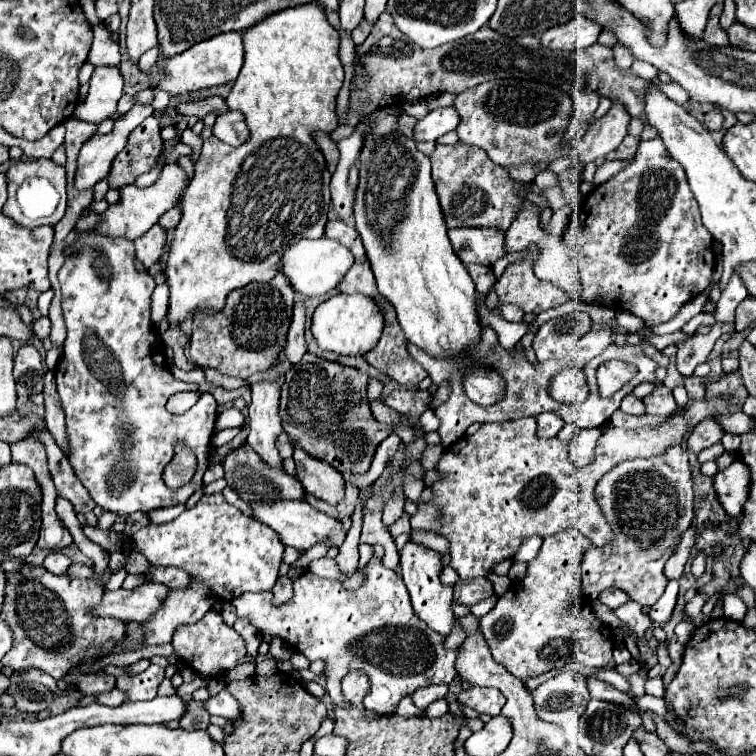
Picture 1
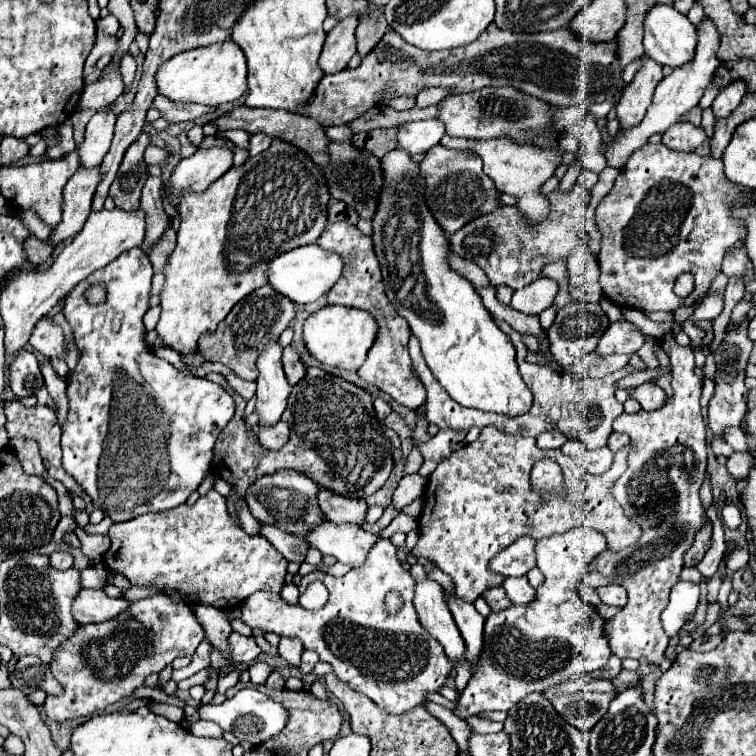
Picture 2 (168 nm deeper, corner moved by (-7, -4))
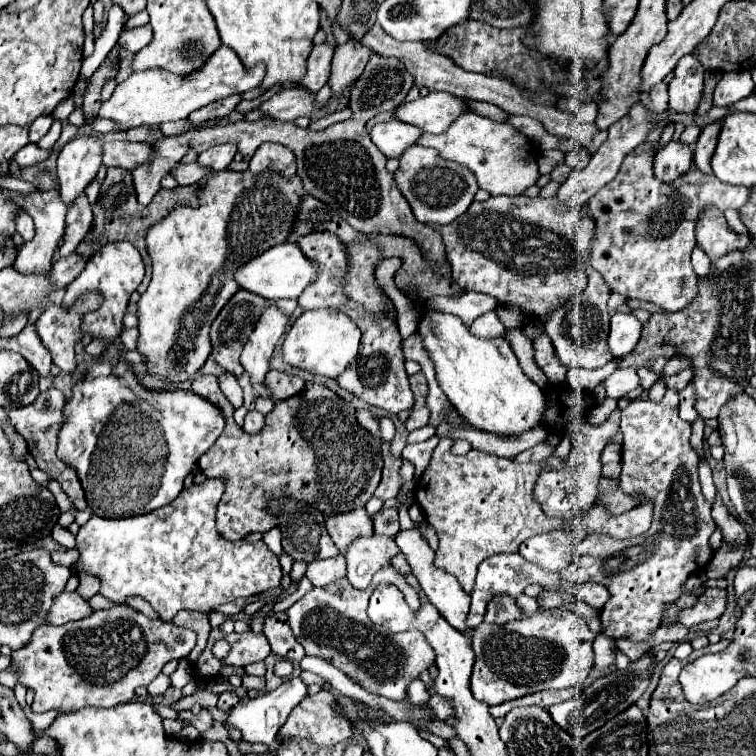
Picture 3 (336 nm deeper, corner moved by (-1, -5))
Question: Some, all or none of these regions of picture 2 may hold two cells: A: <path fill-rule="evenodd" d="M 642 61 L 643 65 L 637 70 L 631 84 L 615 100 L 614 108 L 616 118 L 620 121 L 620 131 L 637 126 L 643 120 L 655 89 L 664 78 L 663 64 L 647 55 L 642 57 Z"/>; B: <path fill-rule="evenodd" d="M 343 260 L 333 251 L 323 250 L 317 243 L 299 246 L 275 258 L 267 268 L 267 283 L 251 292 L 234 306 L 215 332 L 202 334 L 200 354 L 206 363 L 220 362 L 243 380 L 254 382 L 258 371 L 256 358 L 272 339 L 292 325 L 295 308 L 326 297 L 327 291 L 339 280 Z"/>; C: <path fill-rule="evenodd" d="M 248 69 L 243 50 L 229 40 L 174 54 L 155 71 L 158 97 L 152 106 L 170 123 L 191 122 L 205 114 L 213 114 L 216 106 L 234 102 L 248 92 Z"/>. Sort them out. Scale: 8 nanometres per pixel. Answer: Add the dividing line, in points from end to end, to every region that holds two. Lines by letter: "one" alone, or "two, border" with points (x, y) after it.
A: one
B: two, border (268, 286), (288, 297), (296, 304)
C: two, border (158, 97), (182, 104), (194, 102), (215, 107)

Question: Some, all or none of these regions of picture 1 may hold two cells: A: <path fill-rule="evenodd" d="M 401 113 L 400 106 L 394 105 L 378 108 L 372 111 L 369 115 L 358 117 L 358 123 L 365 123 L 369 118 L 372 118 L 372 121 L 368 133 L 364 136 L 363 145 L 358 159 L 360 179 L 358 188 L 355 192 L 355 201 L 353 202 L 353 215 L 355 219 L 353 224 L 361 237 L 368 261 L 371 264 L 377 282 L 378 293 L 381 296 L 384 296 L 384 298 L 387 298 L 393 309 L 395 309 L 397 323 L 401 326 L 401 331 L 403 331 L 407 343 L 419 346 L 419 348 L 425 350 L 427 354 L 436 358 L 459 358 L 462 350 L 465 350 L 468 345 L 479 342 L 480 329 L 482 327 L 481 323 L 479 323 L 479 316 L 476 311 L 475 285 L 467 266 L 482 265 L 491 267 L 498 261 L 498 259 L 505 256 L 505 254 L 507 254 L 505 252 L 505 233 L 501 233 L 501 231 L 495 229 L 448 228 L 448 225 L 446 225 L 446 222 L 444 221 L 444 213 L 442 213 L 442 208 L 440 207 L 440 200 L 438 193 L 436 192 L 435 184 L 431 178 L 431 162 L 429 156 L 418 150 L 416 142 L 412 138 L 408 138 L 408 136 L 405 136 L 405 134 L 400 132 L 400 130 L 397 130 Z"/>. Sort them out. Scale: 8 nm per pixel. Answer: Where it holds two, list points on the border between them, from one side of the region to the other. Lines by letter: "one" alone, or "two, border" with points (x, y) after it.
A: two, border (448, 228), (446, 233), (452, 249), (466, 266)

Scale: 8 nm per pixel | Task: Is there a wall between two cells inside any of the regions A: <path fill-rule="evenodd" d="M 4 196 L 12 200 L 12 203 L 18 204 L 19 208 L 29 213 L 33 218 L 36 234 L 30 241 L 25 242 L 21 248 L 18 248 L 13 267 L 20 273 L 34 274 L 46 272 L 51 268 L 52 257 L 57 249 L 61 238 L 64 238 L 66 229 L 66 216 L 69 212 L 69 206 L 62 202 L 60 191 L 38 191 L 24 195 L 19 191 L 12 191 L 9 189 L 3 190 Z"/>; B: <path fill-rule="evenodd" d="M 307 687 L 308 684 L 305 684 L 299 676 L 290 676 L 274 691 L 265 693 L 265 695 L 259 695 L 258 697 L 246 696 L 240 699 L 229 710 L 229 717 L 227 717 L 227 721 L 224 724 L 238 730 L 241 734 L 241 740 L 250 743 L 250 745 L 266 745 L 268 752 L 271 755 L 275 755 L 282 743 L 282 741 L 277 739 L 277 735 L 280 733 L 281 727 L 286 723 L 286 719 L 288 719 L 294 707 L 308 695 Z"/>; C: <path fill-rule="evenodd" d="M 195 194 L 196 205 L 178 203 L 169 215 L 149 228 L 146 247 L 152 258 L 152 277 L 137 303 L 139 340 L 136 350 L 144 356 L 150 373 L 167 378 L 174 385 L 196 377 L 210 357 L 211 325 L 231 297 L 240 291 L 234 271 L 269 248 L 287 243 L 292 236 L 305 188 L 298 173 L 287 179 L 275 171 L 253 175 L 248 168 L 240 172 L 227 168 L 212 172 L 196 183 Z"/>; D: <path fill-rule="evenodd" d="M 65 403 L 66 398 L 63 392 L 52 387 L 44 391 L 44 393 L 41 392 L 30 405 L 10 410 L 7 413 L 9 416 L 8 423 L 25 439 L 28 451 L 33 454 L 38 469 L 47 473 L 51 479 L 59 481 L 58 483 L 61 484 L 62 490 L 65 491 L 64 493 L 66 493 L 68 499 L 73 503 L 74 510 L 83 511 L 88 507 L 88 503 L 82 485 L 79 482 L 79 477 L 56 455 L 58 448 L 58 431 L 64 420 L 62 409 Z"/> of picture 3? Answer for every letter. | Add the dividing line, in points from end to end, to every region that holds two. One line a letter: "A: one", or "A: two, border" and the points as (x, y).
A: one
B: one
C: one
D: one

